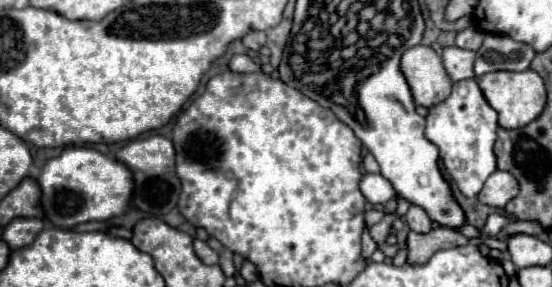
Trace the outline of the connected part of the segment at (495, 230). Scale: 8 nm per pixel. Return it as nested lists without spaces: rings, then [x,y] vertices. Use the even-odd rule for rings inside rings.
[[[494,213],[488,217],[488,221],[482,227],[482,235],[500,235],[500,231],[508,225],[508,219],[500,213]]]

